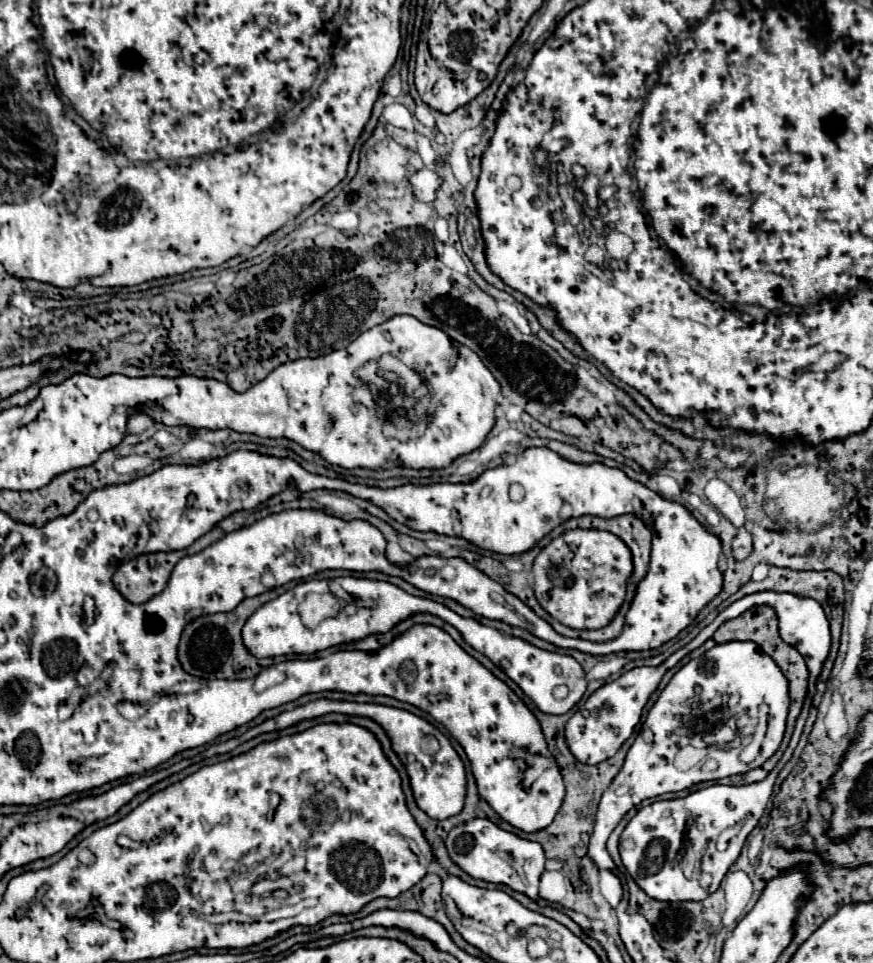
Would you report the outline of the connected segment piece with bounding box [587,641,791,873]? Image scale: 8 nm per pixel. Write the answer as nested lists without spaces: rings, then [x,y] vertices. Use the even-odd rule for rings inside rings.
[[[735,641],[735,643],[721,643],[719,647],[709,649],[709,651],[705,653],[705,656],[692,659],[689,663],[681,667],[681,669],[673,675],[669,687],[663,689],[659,701],[651,707],[647,719],[645,719],[645,729],[651,729],[651,731],[653,731],[653,743],[645,741],[645,739],[643,739],[643,733],[637,735],[635,743],[631,745],[631,749],[629,749],[629,753],[627,753],[627,757],[625,757],[625,763],[623,763],[623,767],[621,767],[621,771],[617,773],[617,777],[613,779],[613,783],[607,787],[607,791],[605,791],[603,797],[601,797],[601,803],[599,803],[599,809],[597,809],[597,819],[595,819],[595,829],[593,829],[593,835],[591,835],[591,841],[589,841],[589,851],[587,851],[587,855],[593,859],[593,863],[595,863],[599,869],[611,869],[613,873],[617,872],[616,866],[613,865],[613,861],[611,861],[607,849],[605,849],[605,843],[607,843],[607,837],[611,835],[611,831],[615,829],[615,825],[617,825],[617,823],[623,819],[623,815],[625,815],[631,807],[635,807],[637,803],[641,803],[641,801],[645,801],[645,799],[659,797],[659,795],[663,795],[663,793],[683,791],[683,789],[687,789],[687,787],[691,787],[691,785],[695,785],[695,783],[701,783],[701,781],[717,781],[717,779],[723,779],[723,777],[729,777],[729,775],[747,773],[749,769],[761,767],[761,765],[779,749],[779,745],[781,745],[783,741],[785,721],[787,721],[787,713],[789,713],[789,703],[791,703],[791,699],[789,699],[789,683],[787,683],[785,675],[781,673],[779,667],[777,667],[777,663],[775,663],[769,655],[763,655],[763,651],[759,651],[759,647],[755,647],[755,643],[747,643],[747,641],[743,641],[743,643],[739,643],[739,641]],[[761,703],[765,703],[765,705],[769,707],[767,735],[765,735],[765,741],[763,741],[763,747],[761,747],[761,753],[757,755],[757,759],[755,759],[753,763],[745,765],[745,763],[741,763],[741,761],[737,759],[739,753],[741,753],[741,747],[743,747],[743,745],[739,745],[739,743],[741,743],[743,737],[751,737],[751,731],[753,731],[753,727],[755,727],[755,723],[757,723],[757,707],[759,707]],[[719,711],[725,711],[725,719],[727,719],[727,717],[735,717],[735,719],[739,721],[739,735],[737,735],[739,743],[737,743],[735,747],[731,747],[731,749],[725,749],[725,751],[723,751],[723,757],[713,757],[715,763],[717,763],[717,767],[715,767],[713,771],[707,771],[707,769],[705,769],[705,763],[711,759],[711,755],[705,757],[699,765],[695,765],[693,769],[689,769],[689,771],[685,771],[685,773],[677,771],[677,769],[673,767],[673,759],[675,759],[675,753],[677,753],[683,737],[687,737],[687,733],[693,729],[693,723],[695,723],[695,721],[697,721],[695,725],[699,725],[701,721],[713,723],[715,719],[711,719],[711,715],[719,715]]]

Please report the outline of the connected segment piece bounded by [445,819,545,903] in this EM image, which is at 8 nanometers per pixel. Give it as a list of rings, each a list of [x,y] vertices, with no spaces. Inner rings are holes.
[[[473,819],[465,825],[453,827],[445,839],[445,847],[447,847],[449,857],[471,877],[483,879],[489,883],[507,885],[507,887],[527,895],[529,899],[542,903],[538,894],[540,877],[543,873],[543,865],[545,865],[545,855],[543,855],[543,849],[539,843],[519,839],[517,835],[499,829],[489,819]],[[455,833],[459,833],[459,841],[467,841],[467,849],[461,847],[461,843],[457,847],[455,841],[458,836],[455,836]],[[499,867],[501,867],[501,873],[499,873]]]

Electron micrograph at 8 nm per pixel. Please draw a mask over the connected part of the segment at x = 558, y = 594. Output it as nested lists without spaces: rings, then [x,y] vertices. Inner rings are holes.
[[[573,529],[553,539],[533,561],[533,591],[539,605],[573,629],[595,629],[611,621],[625,599],[631,551],[617,537],[597,529]]]

